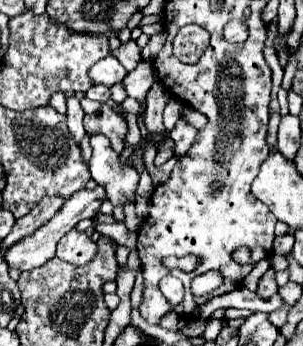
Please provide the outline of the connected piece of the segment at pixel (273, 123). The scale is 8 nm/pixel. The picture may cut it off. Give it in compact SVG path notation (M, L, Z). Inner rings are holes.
M275 113L274 115L271 115L269 119L266 142L270 151L277 145L277 131L281 119L281 116L279 115L279 113Z

